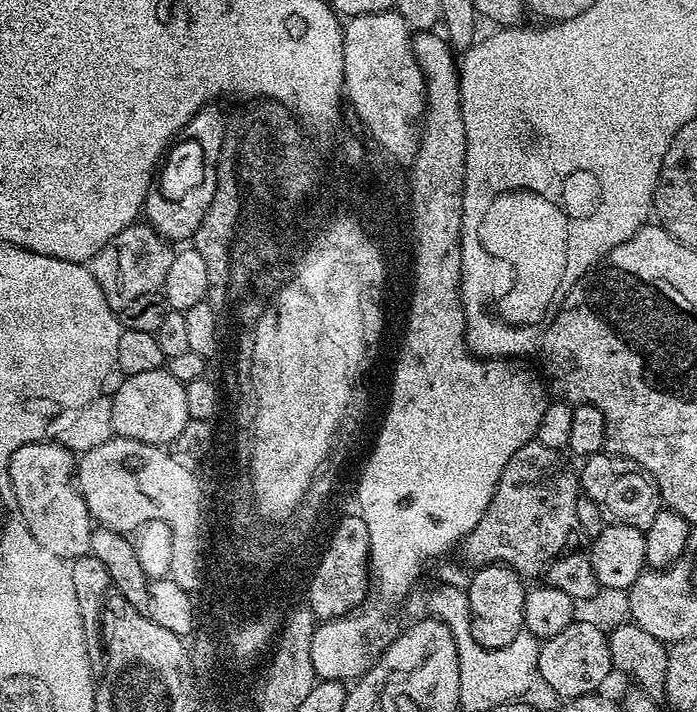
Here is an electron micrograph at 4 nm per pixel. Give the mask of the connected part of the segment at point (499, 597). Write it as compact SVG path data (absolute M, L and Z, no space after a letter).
M488 564L484 568L475 569L471 574L472 581L466 584L466 591L470 602L474 638L487 648L507 646L524 631L525 581L505 564Z

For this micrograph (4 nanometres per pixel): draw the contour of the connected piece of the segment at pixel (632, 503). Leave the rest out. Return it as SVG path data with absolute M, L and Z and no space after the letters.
M607 451L595 452L587 457L578 468L578 483L583 495L600 507L605 521L613 524L625 524L645 530L654 521L654 516L662 509L660 487L651 474L637 466L633 461L613 456Z

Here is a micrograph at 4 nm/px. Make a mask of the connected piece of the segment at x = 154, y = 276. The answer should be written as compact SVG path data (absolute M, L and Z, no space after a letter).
M136 222L120 231L90 262L92 273L112 308L121 310L140 296L159 291L175 256L173 247L147 224Z

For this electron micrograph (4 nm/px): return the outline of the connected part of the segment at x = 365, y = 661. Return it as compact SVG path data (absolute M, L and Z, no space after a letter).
M359 610L340 616L337 620L325 620L312 635L310 658L320 680L355 682L384 655L398 635L394 612L368 612Z

